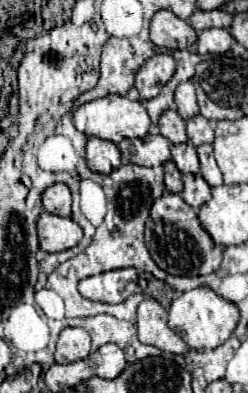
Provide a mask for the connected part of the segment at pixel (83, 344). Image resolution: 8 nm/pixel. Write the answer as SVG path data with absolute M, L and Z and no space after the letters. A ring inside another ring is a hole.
M65 328L57 340L55 362L69 364L69 362L87 358L89 348L91 348L91 338L83 328Z

